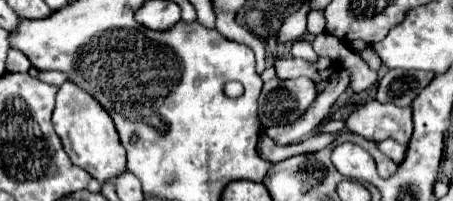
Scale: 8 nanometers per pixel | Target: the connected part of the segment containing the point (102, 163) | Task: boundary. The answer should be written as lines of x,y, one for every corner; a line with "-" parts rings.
70,80
64,82
56,94
56,108
52,114
52,124
70,160
76,166
84,168
86,172
90,172
92,178
96,178
100,184
116,178
116,174
126,170
126,152
120,144
118,130
110,114
106,114
106,110
100,106
100,102
94,96
80,90
80,86
76,86

